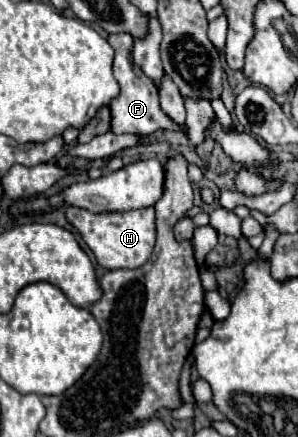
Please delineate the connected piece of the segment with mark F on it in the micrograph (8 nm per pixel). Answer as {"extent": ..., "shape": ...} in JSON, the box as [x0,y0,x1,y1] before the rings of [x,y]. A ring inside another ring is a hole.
{"extent":[109,33,187,135],"shape":[[[127,33],[121,35],[109,35],[109,43],[115,49],[115,61],[113,61],[113,75],[121,85],[121,93],[119,97],[115,97],[109,103],[111,109],[111,133],[115,135],[123,135],[123,133],[131,133],[131,135],[151,135],[157,129],[175,129],[175,131],[187,131],[181,125],[175,125],[159,107],[159,91],[155,89],[155,85],[151,85],[151,79],[133,63],[131,57],[131,49],[133,49],[133,37]]]}

